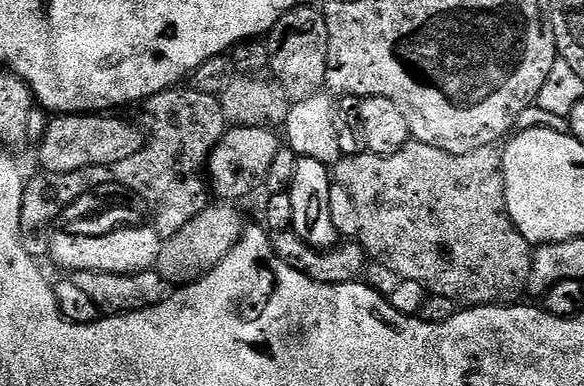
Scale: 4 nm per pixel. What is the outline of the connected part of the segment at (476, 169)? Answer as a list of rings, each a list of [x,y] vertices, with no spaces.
[[[412,139],[388,157],[369,152],[358,157],[340,157],[333,167],[333,181],[353,195],[361,222],[357,240],[374,264],[376,261],[384,265],[389,272],[396,273],[396,278],[416,280],[428,294],[445,295],[459,307],[509,305],[527,293],[533,245],[520,235],[505,210],[502,157],[495,147],[453,155]]]

